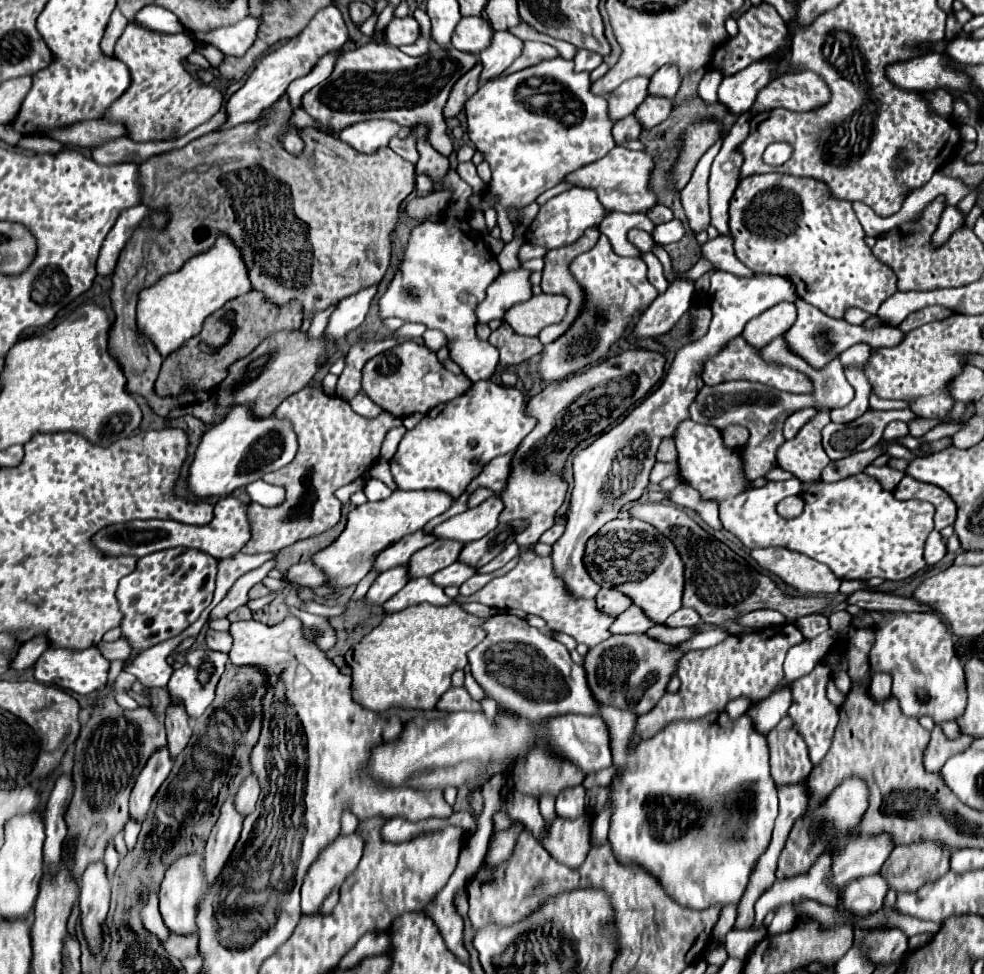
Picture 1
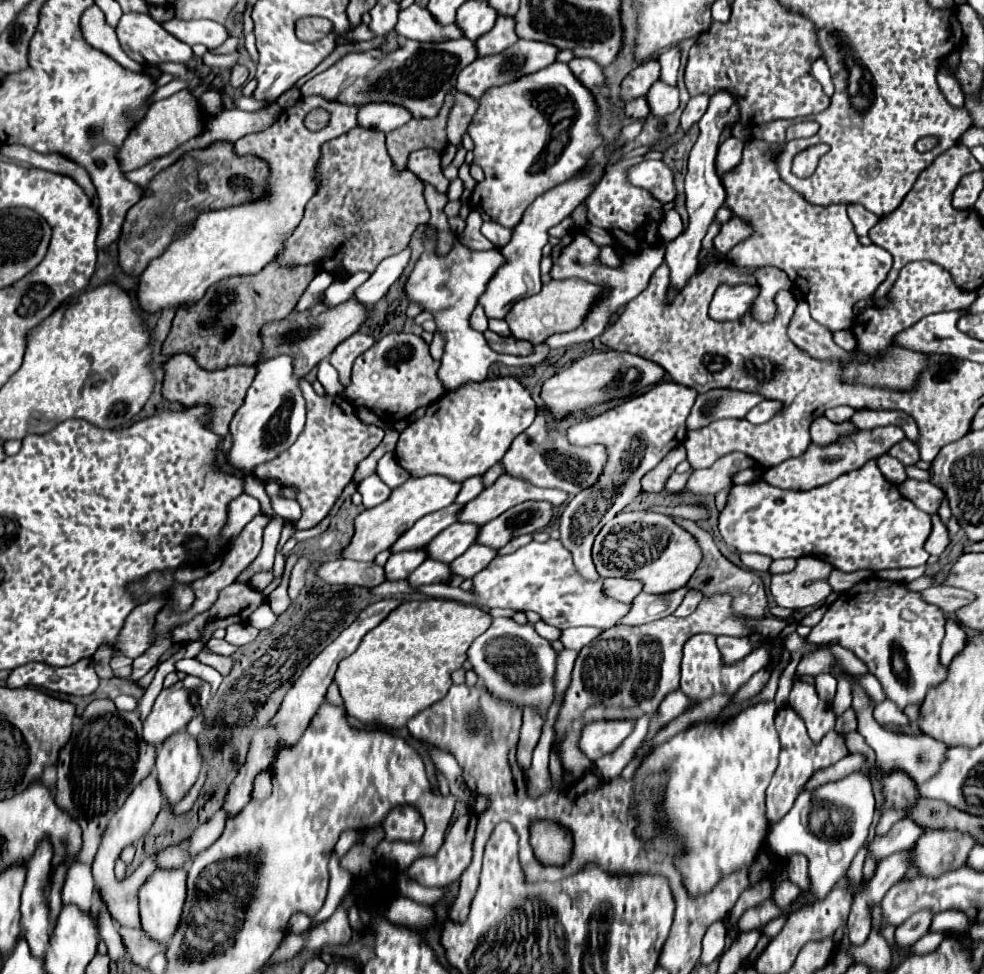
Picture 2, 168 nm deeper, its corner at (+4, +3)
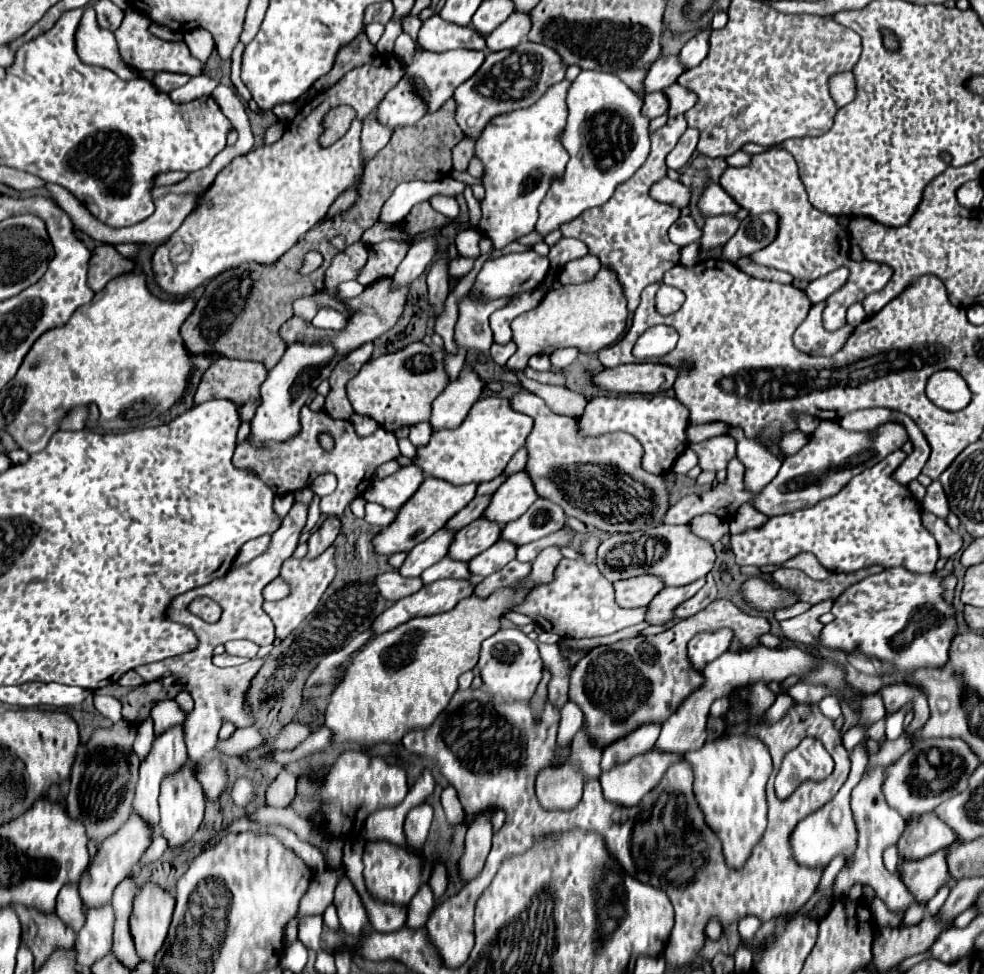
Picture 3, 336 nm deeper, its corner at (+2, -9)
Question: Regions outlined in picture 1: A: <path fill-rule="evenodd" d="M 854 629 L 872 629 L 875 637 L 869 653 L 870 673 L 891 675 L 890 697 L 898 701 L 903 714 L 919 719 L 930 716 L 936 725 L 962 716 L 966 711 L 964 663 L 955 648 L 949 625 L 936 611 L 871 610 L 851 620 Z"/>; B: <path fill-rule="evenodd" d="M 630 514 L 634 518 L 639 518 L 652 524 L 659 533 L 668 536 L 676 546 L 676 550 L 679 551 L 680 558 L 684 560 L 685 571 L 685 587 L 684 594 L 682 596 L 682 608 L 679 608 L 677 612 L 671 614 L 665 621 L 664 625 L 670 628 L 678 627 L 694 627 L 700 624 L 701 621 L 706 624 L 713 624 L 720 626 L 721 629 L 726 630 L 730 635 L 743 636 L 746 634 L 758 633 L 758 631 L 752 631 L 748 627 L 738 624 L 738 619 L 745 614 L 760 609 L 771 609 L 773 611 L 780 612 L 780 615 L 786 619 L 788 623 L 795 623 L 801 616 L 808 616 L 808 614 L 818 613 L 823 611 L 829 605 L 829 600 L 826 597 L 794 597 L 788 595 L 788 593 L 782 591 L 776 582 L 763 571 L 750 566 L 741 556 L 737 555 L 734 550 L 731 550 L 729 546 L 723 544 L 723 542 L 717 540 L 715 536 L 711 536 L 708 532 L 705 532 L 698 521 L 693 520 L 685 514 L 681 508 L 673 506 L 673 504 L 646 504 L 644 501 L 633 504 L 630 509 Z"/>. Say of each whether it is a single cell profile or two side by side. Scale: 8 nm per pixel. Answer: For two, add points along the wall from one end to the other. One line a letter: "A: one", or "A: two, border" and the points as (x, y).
A: one
B: two, border (682, 606), (685, 605), (694, 609), (702, 620)

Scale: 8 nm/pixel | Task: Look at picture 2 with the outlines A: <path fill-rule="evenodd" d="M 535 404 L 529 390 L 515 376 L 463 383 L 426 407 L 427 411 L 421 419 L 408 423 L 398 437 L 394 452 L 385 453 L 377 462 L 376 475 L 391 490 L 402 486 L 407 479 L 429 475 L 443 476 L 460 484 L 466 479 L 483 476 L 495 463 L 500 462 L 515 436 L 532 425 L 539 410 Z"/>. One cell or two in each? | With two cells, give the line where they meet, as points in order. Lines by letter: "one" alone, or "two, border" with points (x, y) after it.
A: two, border (394, 452), (395, 461), (410, 477)

